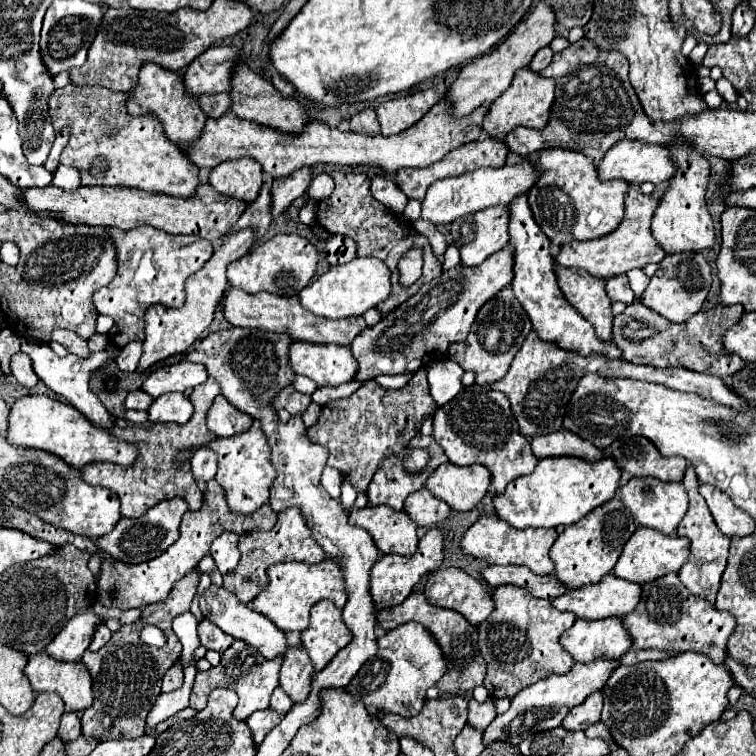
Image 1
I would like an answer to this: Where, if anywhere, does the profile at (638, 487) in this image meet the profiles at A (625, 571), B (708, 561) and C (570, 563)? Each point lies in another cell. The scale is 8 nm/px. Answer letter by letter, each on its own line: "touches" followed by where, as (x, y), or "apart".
A: touches (655, 529)
B: touches (687, 505)
C: touches (627, 508)

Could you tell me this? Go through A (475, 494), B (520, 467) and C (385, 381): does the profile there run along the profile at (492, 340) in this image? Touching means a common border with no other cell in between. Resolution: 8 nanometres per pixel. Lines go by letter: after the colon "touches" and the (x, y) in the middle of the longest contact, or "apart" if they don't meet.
A: apart
B: touches (480, 385)
C: apart

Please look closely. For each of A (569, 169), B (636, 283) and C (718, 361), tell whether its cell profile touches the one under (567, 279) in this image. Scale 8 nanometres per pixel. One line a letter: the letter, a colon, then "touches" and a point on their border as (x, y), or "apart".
A: apart
B: apart
C: touches (611, 328)

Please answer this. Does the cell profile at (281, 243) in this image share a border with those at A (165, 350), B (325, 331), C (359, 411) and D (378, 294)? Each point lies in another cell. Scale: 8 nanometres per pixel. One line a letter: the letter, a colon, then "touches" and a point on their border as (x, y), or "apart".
A: touches (235, 260)
B: touches (261, 291)
C: apart
D: touches (306, 285)

